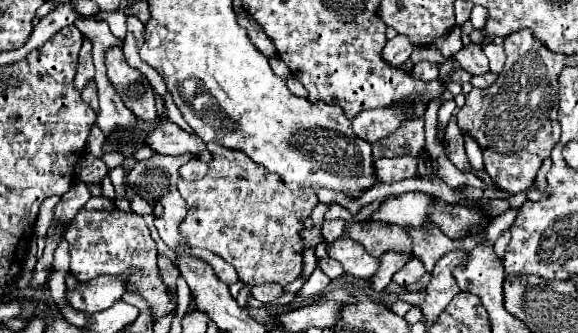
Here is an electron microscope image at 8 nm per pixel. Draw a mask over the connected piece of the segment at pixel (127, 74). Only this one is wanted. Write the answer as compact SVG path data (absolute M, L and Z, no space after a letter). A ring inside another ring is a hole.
M120 47L106 49L106 67L108 67L108 79L124 105L140 119L144 121L156 121L156 105L154 105L154 89L146 81L146 77L132 69Z

